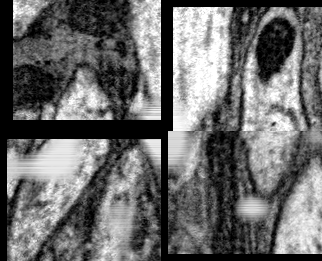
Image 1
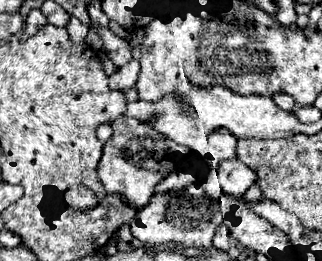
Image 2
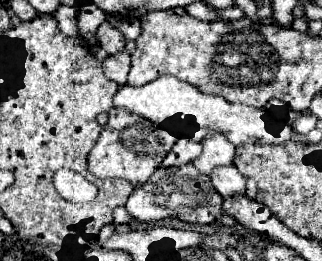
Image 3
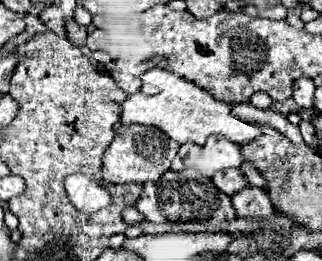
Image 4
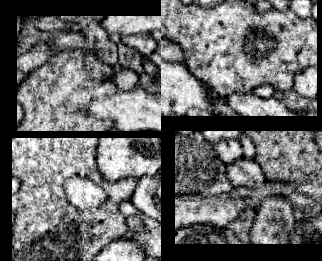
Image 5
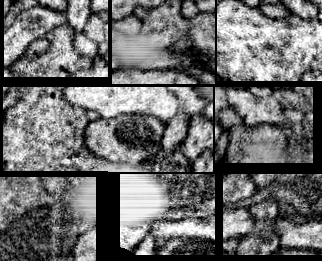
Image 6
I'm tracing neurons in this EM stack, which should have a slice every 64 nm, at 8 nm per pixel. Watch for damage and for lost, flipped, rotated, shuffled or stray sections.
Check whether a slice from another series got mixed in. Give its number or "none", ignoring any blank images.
1

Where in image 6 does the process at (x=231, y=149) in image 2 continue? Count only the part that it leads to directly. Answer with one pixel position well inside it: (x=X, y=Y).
(x=201, y=139)

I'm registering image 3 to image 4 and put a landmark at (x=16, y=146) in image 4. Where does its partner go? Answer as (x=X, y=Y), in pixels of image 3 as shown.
(x=4, y=141)

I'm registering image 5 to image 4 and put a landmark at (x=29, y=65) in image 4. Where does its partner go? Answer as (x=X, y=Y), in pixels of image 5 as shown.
(x=29, y=75)

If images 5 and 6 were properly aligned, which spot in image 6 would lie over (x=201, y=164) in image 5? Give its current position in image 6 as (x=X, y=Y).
(x=197, y=186)

